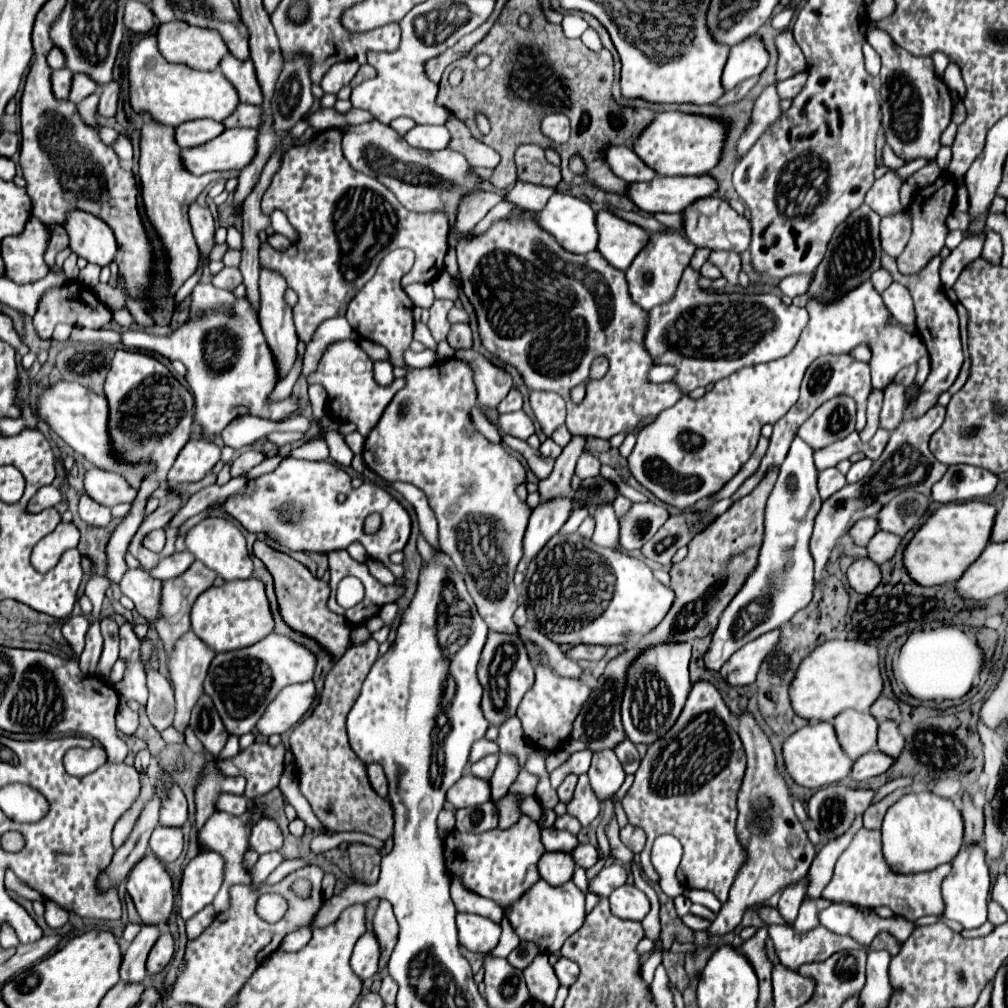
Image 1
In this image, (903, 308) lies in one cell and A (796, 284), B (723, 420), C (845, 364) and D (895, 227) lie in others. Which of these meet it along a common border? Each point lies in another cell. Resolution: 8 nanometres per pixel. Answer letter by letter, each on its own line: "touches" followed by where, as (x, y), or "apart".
A: apart
B: touches (885, 305)
C: apart
D: apart

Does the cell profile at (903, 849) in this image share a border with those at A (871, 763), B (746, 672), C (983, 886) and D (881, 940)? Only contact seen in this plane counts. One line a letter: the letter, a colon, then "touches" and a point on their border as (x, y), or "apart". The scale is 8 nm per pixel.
A: apart
B: apart
C: touches (957, 853)
D: apart

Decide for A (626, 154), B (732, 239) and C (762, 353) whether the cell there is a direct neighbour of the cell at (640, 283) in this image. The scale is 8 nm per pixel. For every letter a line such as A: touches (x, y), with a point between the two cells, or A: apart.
A: apart
B: touches (689, 240)
C: touches (673, 292)

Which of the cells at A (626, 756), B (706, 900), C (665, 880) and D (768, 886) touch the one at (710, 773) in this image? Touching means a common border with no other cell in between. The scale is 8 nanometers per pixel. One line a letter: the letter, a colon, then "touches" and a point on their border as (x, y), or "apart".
A: touches (639, 765)
B: touches (706, 889)
C: touches (679, 862)
D: touches (737, 809)

